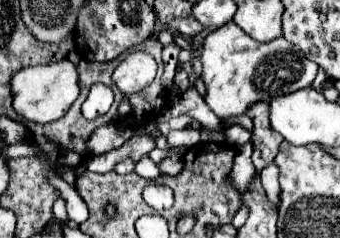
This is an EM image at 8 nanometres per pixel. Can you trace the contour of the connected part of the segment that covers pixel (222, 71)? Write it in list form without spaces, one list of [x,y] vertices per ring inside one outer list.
[[[229,21],[229,25],[223,25],[221,29],[211,31],[203,39],[201,63],[201,79],[205,83],[203,99],[219,119],[245,115],[253,103],[271,101],[279,95],[289,95],[305,89],[313,83],[319,69],[313,61],[305,59],[301,49],[293,47],[283,37],[269,43],[259,43],[233,21]]]

